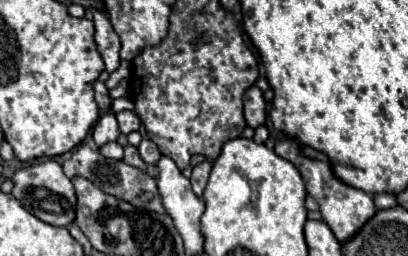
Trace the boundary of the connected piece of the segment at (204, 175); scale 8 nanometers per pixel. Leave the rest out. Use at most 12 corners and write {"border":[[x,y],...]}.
{"border":[[210,162],[194,166],[190,182],[196,196],[202,196]]}

